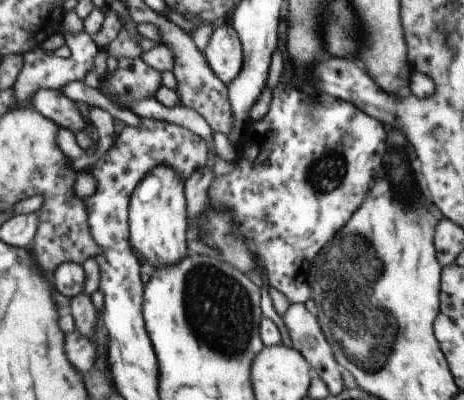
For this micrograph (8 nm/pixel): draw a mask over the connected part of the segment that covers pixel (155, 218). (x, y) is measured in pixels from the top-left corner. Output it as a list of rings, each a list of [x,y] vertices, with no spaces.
[[[158,164],[132,192],[128,206],[129,243],[131,248],[136,248],[143,270],[172,266],[187,255],[190,230],[184,185],[185,181],[170,166]]]

